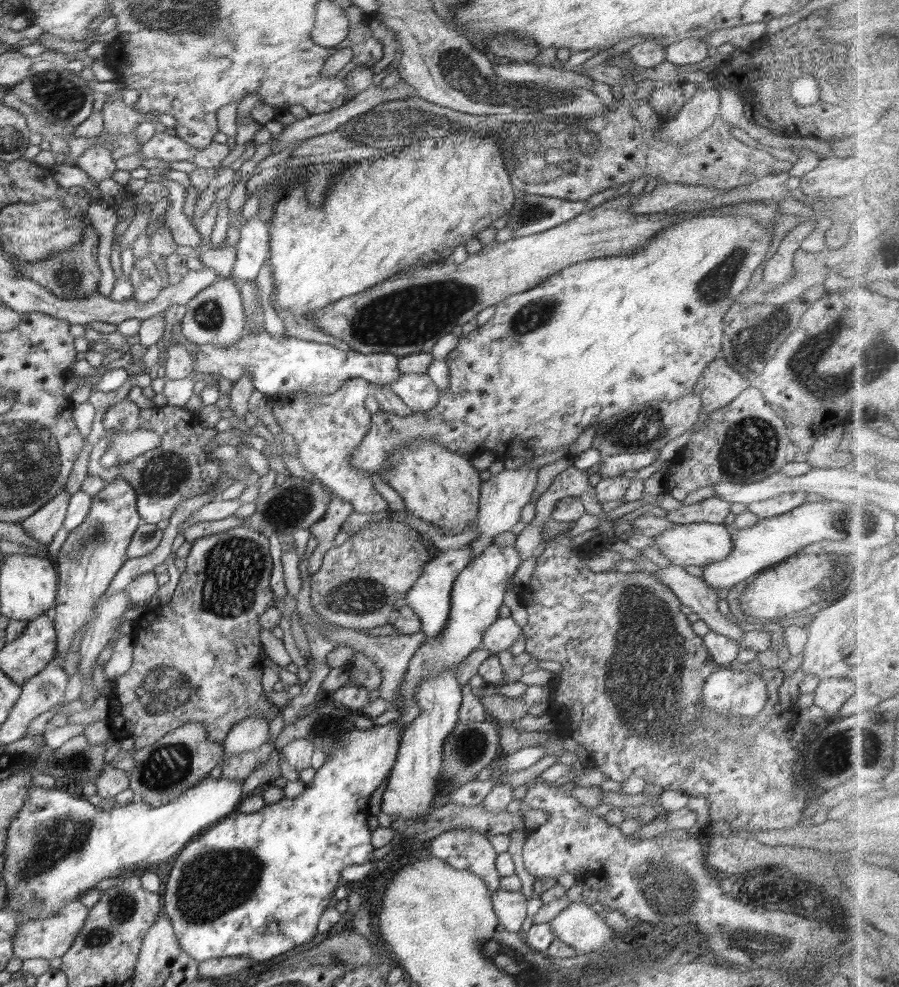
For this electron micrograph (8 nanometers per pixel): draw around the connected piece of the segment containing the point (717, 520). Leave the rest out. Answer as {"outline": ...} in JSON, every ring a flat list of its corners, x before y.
{"outline":[[712,497,702,500,691,506,682,506,674,512,661,512,660,516,670,520,674,524,699,524,708,522,713,524,724,524,726,517,730,514,731,504,726,500]]}

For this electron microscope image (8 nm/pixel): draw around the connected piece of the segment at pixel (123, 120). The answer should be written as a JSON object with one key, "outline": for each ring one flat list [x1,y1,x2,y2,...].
{"outline":[[108,94,101,113,103,128,112,135,131,133,148,120,146,113,140,114,133,106,128,106,120,94]]}

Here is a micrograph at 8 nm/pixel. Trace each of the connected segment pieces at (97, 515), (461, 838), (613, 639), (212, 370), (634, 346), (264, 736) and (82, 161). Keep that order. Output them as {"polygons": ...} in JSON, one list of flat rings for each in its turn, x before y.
{"polygons":[[[125,480,107,483,102,491,92,497,92,506,84,523,69,533,58,556,52,559,59,568,53,621,57,633,55,657,63,656,61,667,71,677,79,672,81,661,79,648,69,652,72,641,76,633,91,620,97,602,105,595,118,570,129,560,126,556,128,545,142,523,143,519,137,512,136,491,132,486]],[[450,829,427,842,430,854,447,862,454,870,468,870,478,875,491,892,501,888,495,867,497,854,488,837,470,829]],[[566,534,555,536,545,546,540,558,537,560,537,566,534,574,530,578,530,582,526,584,526,590,519,594,526,604,528,620,526,626,522,628,524,642,526,643,525,651,532,658,541,660,554,660,560,662,562,671,560,674,554,674,552,678,553,686,550,686,549,708,546,712,555,725,557,732,564,730,570,738,574,739,582,748,586,749,596,762,599,770,609,780,617,783,624,783,636,768,648,769,645,775,645,783,652,782,653,785,662,787,662,790,676,790,688,796,704,796,709,804,709,816,712,821,726,821,733,829,739,830,744,835,757,835,767,830,785,831,790,827,797,827,800,818,805,813,808,802,808,792,804,790,804,783,796,783,796,772,802,774,800,764,802,762,802,747,796,743,792,743,786,737,786,733,790,732,798,718,798,711,787,705,779,703,778,687,782,684,785,677,784,672,780,669,764,669,760,666,757,659,748,663,732,661,725,665,728,669,751,670,762,675,766,681,767,694,769,699,765,707,759,712,755,718,744,718,742,716,732,717,724,715,720,717,714,710,707,710,705,706,699,704,701,690,708,676,713,672,721,669,721,665,711,659,710,653,703,644,703,638,697,636,691,627,687,616,680,611,680,599,654,574,646,574,646,572,592,572,587,567,584,568,582,559,585,557,580,555,577,550,574,551,570,547,570,538]],[[267,331,257,335,244,335,232,346,216,346,215,344,197,344,198,353,192,351,194,364,192,374,203,372,208,375,219,375,233,383,243,372,249,372,253,388,264,395,276,396,289,392,319,392,334,394,345,381,363,378,374,385,386,385,398,380,399,357,390,353,368,353,358,351,342,351,326,343,316,343,295,337,276,339]],[[714,215,684,218,672,226,661,230,654,238,634,254,618,257,595,258,577,262,547,278,545,282,528,291,514,294,496,305,495,314,484,325,459,337,458,345,444,359,449,368,450,382,433,409,424,413,399,416,388,411,378,411,371,416,366,436,353,448,349,463,362,473,377,474,385,468,387,458,401,446,409,446,415,440,433,440,445,446,450,452,464,457,473,457,483,452,493,452,499,460,515,458,534,460,536,456,558,450,561,446,574,444,586,426,593,426,599,420,624,412,634,405,652,404,653,401,672,402,693,392,698,377,714,359,723,356,724,317,736,303,739,294,746,289,752,273,764,257,773,238,772,228,763,228,751,216]],[[257,714,256,716,245,718,234,726,221,743,224,752,218,762,218,766,222,766,223,762,233,754,252,752,260,748,269,739,268,732,270,730,268,724,268,720]],[[90,146,78,156,76,167,82,169,92,180,100,182,103,178,112,177,117,170,115,161,110,150,102,146]]]}

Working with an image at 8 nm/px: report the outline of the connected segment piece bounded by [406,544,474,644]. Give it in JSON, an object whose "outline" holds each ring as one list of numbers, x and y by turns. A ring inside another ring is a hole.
{"outline":[[468,544,458,550,449,549,447,552,433,551,433,558,428,565,424,566,422,577,414,583,407,592,406,602,414,609,421,620,421,631,424,633,424,644,430,640,440,638,442,630,446,628,448,617,451,612,451,590,460,572,469,566,474,554,473,544]]}

